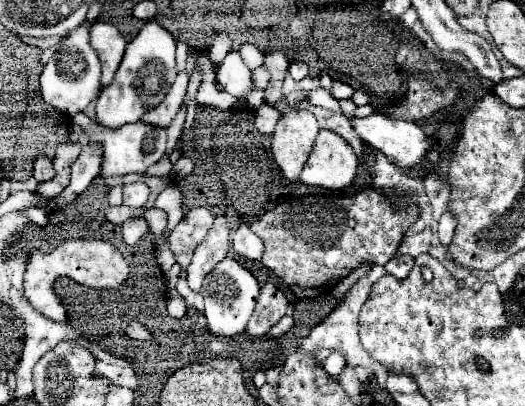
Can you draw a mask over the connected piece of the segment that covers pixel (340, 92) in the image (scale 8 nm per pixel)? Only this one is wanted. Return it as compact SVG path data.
M333 82L333 90L331 90L331 96L337 98L337 100L343 100L343 98L351 98L353 96L353 88L345 82Z

